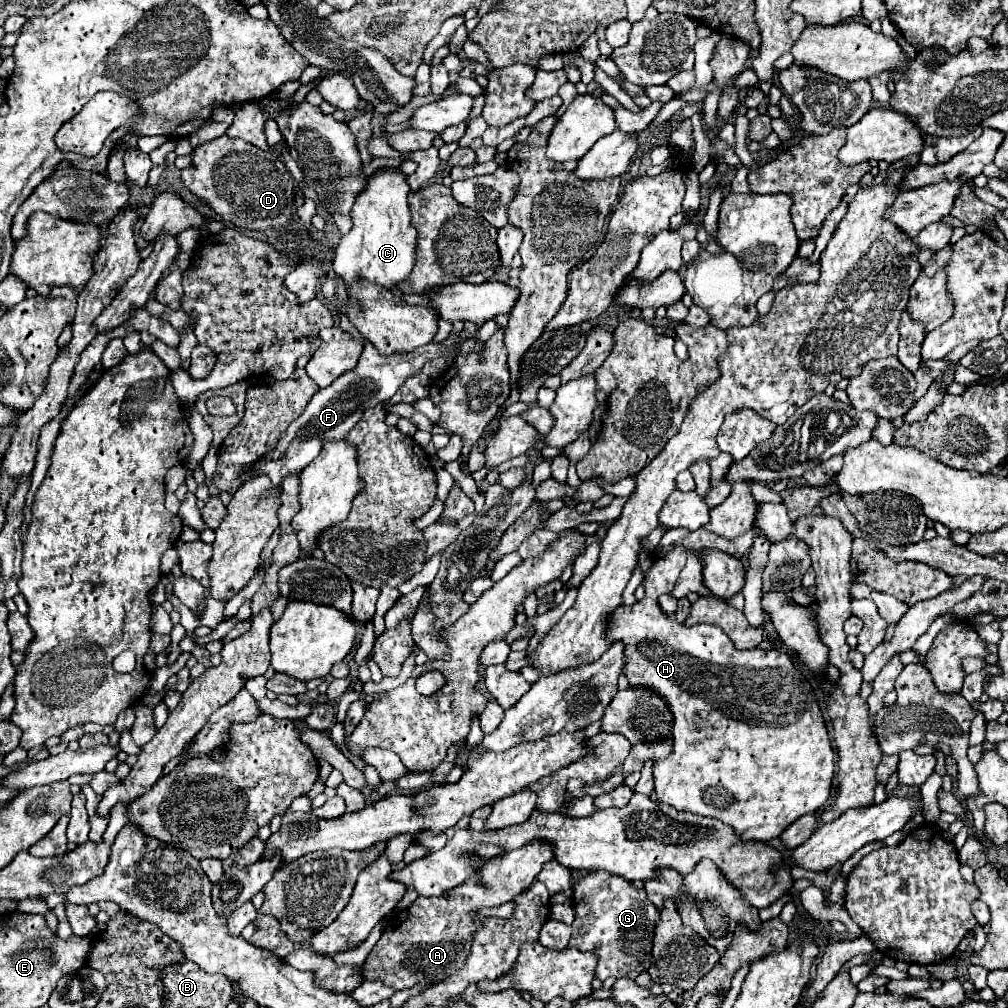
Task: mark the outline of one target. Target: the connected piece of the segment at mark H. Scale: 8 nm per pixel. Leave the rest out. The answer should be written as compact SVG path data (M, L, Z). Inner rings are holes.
M675 545L673 551L667 553L663 559L655 559L651 569L645 573L645 589L647 589L645 597L641 601L637 601L635 605L621 605L613 613L609 613L609 621L605 625L605 629L607 629L605 637L607 637L609 645L621 643L623 649L625 649L625 665L621 669L621 673L627 677L629 687L651 689L655 695L665 699L665 703L669 705L669 711L673 713L673 749L671 749L669 757L665 757L661 761L655 761L655 765L653 765L655 793L659 795L659 801L675 807L677 811L689 811L689 813L695 813L695 815L701 815L701 817L721 819L725 825L733 827L733 831L743 841L751 841L751 839L769 841L769 839L779 837L799 817L819 811L825 805L825 801L829 799L829 795L831 795L831 781L833 781L833 773L835 773L835 753L831 749L831 741L829 741L829 735L827 735L825 719L821 717L821 709L817 705L813 687L803 677L803 673L793 665L793 661L791 661L791 657L787 653L777 651L777 649L771 649L771 651L761 651L761 649L739 651L731 643L731 639L723 633L723 629L719 629L715 625L693 625L693 627L687 627L683 623L671 621L663 613L663 609L659 607L659 595L672 591L673 585L677 583L677 577L681 573L681 569L685 567L685 559L687 559L687 551L681 545Z

